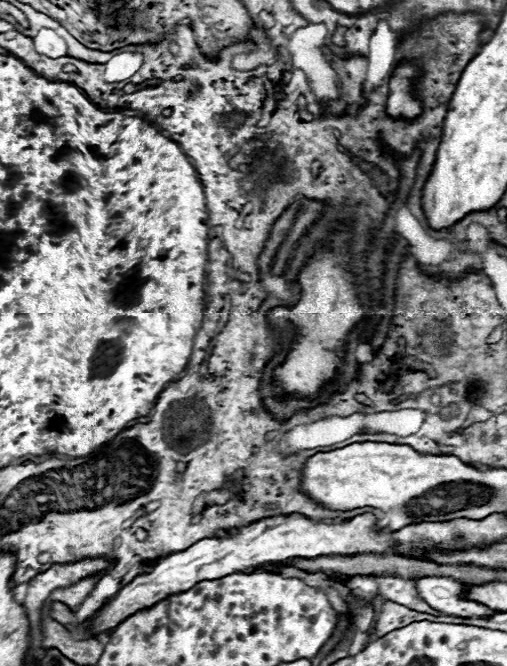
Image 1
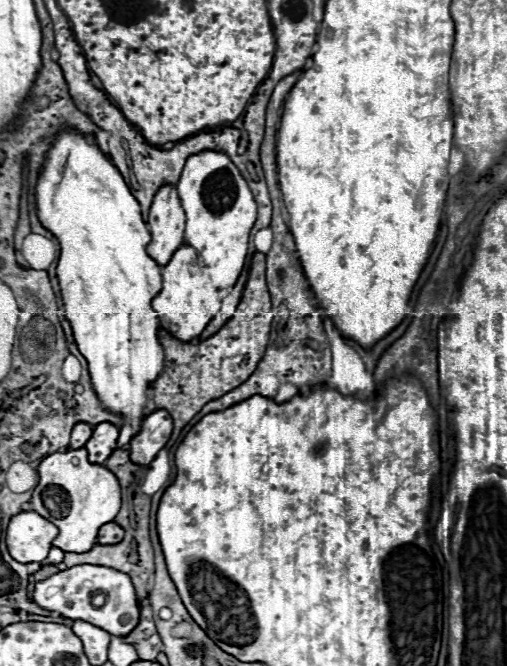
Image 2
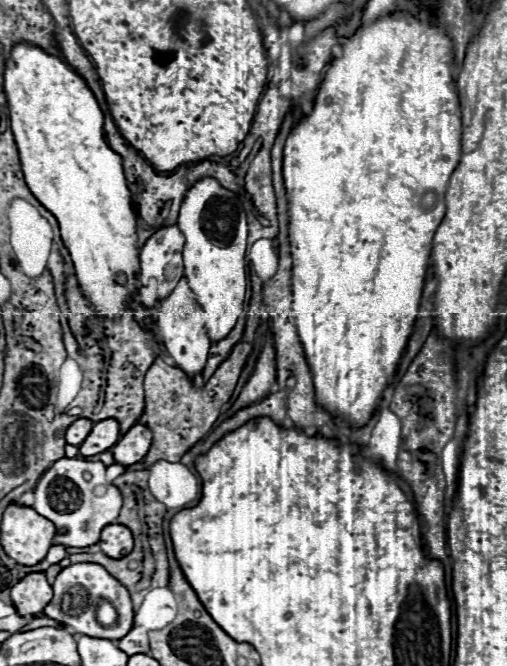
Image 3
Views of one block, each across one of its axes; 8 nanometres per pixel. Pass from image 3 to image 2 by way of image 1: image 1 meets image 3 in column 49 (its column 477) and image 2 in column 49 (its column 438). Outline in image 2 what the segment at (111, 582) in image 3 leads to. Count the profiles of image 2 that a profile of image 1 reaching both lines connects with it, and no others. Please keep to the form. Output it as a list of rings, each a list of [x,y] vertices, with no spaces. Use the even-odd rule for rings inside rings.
[[[78,564],[72,568],[60,570],[60,572],[52,574],[50,578],[36,582],[32,600],[44,610],[58,612],[60,616],[70,618],[70,620],[84,620],[88,624],[94,624],[94,626],[106,630],[112,636],[126,636],[128,632],[132,632],[138,626],[138,620],[140,620],[138,598],[136,598],[130,576],[124,572],[118,572],[114,568],[106,568],[106,566]],[[98,592],[106,594],[106,602],[108,602],[100,608],[92,606],[92,602],[90,602],[92,596]]]

